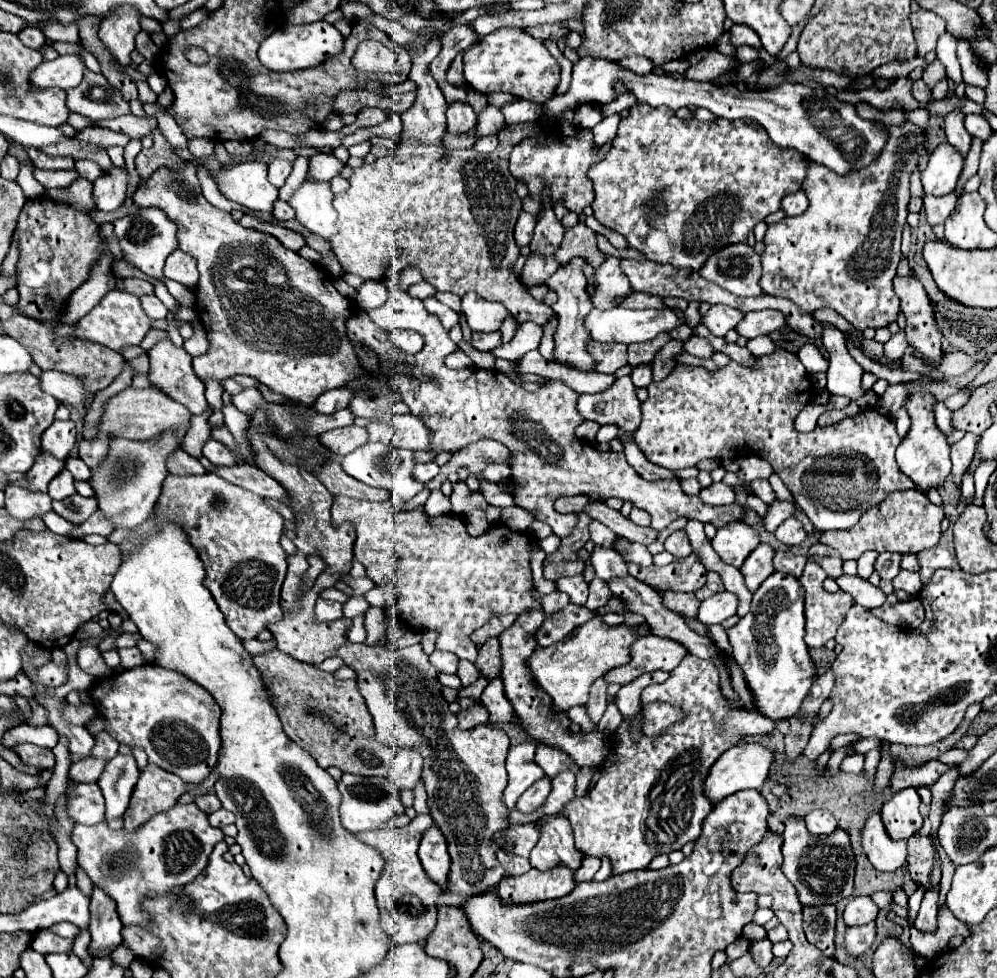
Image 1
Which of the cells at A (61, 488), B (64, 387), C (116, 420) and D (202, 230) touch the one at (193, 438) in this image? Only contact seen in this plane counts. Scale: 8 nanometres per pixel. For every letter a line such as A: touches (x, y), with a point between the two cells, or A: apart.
A: apart
B: apart
C: touches (187, 428)
D: touches (209, 417)

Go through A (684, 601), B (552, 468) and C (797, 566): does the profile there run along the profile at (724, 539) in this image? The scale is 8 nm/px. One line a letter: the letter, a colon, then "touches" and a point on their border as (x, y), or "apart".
A: apart
B: touches (730, 523)
C: apart

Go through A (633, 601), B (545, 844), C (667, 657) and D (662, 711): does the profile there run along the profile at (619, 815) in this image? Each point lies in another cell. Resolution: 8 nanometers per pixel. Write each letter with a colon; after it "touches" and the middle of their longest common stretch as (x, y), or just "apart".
A: touches (699, 656)
B: touches (572, 833)
C: touches (679, 662)
D: touches (672, 725)

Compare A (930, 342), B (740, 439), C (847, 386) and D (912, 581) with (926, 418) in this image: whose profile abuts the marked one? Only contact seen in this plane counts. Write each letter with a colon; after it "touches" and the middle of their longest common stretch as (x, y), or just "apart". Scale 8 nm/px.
A: apart
B: touches (895, 458)
C: apart
D: apart

